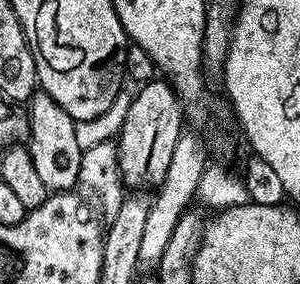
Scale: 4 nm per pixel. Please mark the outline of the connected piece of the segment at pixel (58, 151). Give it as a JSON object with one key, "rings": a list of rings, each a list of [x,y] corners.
{"rings":[[[36,91],[31,94],[31,100],[25,109],[27,115],[27,131],[25,138],[27,149],[31,152],[33,167],[37,169],[37,176],[41,183],[45,183],[48,191],[71,191],[79,185],[79,172],[81,171],[81,155],[83,148],[77,144],[77,131],[75,122],[49,94]]]}

